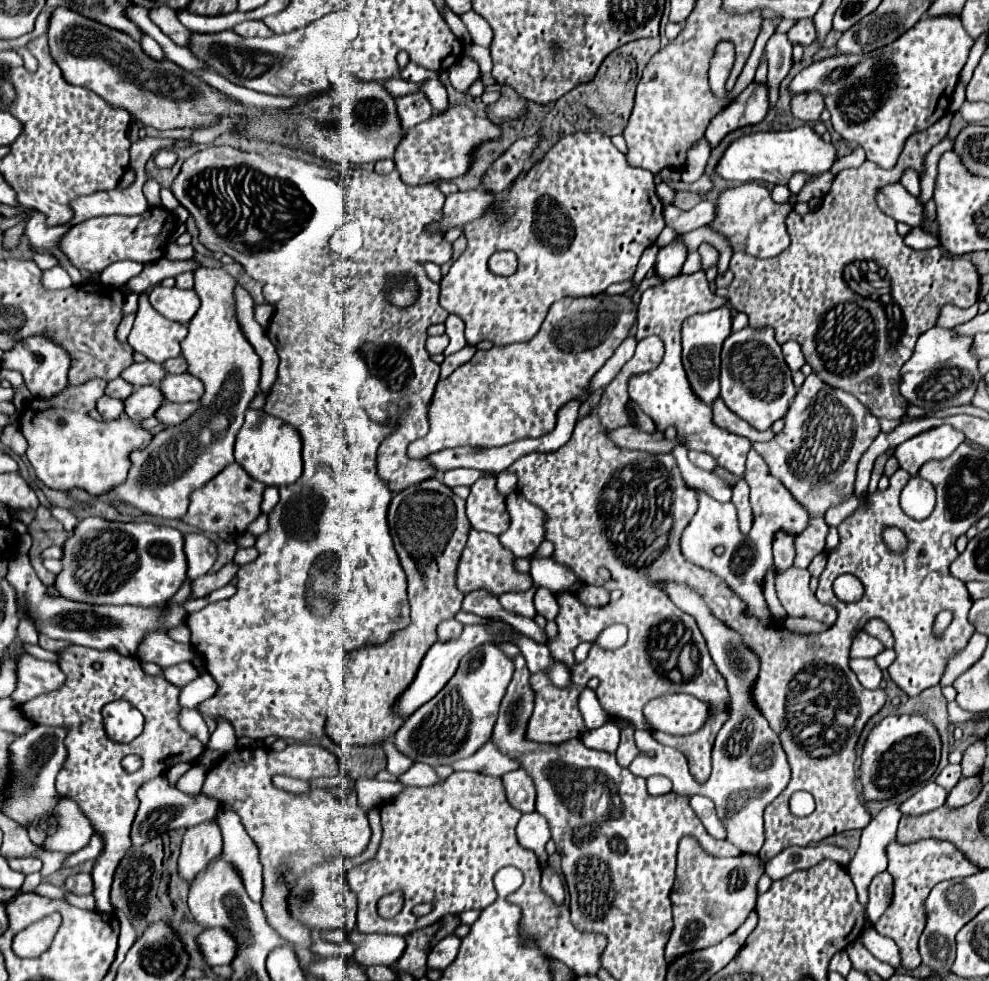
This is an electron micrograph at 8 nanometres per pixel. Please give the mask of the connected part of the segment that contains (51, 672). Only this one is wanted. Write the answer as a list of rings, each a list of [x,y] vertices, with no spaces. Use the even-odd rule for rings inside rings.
[[[30,654],[16,656],[16,690],[12,692],[12,700],[16,704],[24,704],[44,692],[52,692],[64,684],[64,672],[54,662],[38,660]]]

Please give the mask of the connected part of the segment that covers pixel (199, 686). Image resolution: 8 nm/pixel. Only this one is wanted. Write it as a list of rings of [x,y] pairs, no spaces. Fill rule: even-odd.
[[[200,678],[192,680],[192,684],[186,684],[184,688],[180,688],[180,704],[186,708],[196,708],[200,702],[204,702],[206,698],[210,698],[216,692],[216,684],[202,684]]]

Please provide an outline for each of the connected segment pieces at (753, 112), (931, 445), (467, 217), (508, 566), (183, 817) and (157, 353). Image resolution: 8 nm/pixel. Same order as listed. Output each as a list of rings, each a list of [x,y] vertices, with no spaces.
[[[752,82],[724,112],[720,112],[706,130],[706,138],[712,148],[732,130],[758,124],[764,120],[766,112],[762,112],[762,104],[768,104],[768,84]]]
[[[944,424],[938,428],[930,428],[914,438],[902,442],[900,446],[896,446],[894,456],[900,464],[900,468],[904,468],[912,476],[916,476],[918,468],[924,462],[948,458],[958,448],[960,442],[964,442],[964,434],[960,434],[952,426]]]
[[[480,188],[450,194],[450,196],[446,196],[446,204],[442,208],[440,224],[438,222],[430,224],[428,232],[446,234],[452,228],[462,228],[464,224],[480,218],[492,202],[494,202],[494,196],[480,190]]]
[[[472,530],[468,544],[460,556],[460,564],[456,572],[456,586],[460,588],[462,594],[474,592],[478,588],[486,588],[494,596],[500,596],[504,592],[524,592],[532,588],[532,578],[530,574],[522,574],[514,570],[514,556],[498,542],[498,536]]]
[[[166,773],[146,782],[138,790],[138,798],[140,798],[140,808],[138,808],[136,820],[132,824],[132,834],[130,834],[134,846],[146,844],[148,840],[164,834],[164,832],[176,830],[176,828],[188,828],[188,826],[196,826],[196,824],[214,820],[218,814],[218,808],[220,808],[220,804],[216,800],[206,798],[204,794],[198,794],[196,798],[192,798],[192,796],[168,786]]]
[[[140,294],[140,308],[128,336],[128,344],[152,362],[166,362],[180,356],[180,342],[186,338],[186,326],[160,316],[148,302],[148,294]]]

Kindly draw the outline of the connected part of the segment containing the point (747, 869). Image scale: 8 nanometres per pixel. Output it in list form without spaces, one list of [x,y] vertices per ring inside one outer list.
[[[684,838],[678,846],[676,882],[670,894],[674,928],[666,944],[666,960],[680,954],[718,944],[730,936],[756,904],[756,882],[764,874],[764,862],[758,854],[740,854],[714,858],[706,854],[694,838]]]

